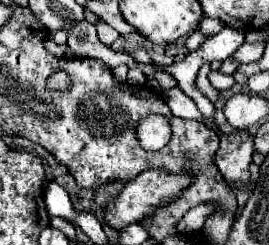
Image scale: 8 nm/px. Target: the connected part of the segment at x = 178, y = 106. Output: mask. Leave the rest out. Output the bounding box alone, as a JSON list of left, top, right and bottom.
[165,88,217,130]

